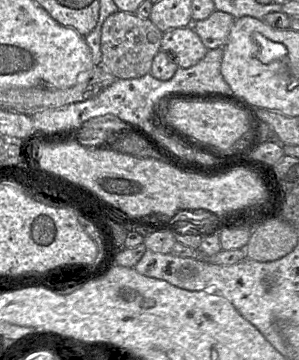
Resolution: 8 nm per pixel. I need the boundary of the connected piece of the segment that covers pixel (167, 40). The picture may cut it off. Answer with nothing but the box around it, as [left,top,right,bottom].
[161,26,208,68]

